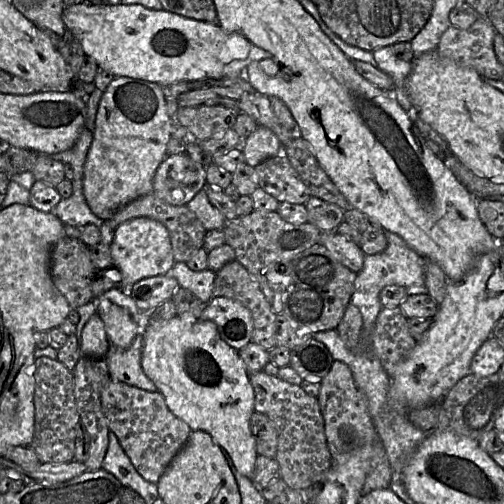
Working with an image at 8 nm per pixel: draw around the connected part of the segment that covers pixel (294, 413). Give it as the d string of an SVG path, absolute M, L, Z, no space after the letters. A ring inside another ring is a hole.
M264 371L249 374L249 380L254 391L254 410L267 415L277 430L276 460L280 466L281 479L289 488L296 490L319 486L331 468L332 458L317 398L306 394L300 386Z

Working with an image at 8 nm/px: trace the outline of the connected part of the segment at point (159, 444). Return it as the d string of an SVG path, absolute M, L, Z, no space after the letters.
M110 379L101 391L100 399L108 428L116 435L121 447L129 457L134 468L146 481L157 483L172 459L187 442L188 437L192 432L190 427L170 412L159 391L149 392Z

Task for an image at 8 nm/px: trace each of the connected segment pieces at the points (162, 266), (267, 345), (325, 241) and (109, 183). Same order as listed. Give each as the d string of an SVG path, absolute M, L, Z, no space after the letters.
M138 217L120 224L114 230L110 245L113 266L121 272L120 289L130 289L137 281L159 275L170 274L175 263L167 228L157 220Z
M233 260L215 273L213 297L226 297L239 301L249 309L253 320L251 341L266 351L277 346L275 322L277 315L262 292L259 283L246 268Z
M322 232L322 244L342 265L358 273L363 268L364 257L361 247L345 236L334 232Z
M123 76L114 77L103 92L83 177L86 202L101 220L108 220L129 202L153 192L153 178L166 157L172 127L162 88L154 82Z

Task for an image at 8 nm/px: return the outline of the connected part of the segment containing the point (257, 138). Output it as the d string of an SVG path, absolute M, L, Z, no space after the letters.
M260 125L242 142L245 163L252 167L256 167L264 160L278 155L282 149L282 144L275 133Z

